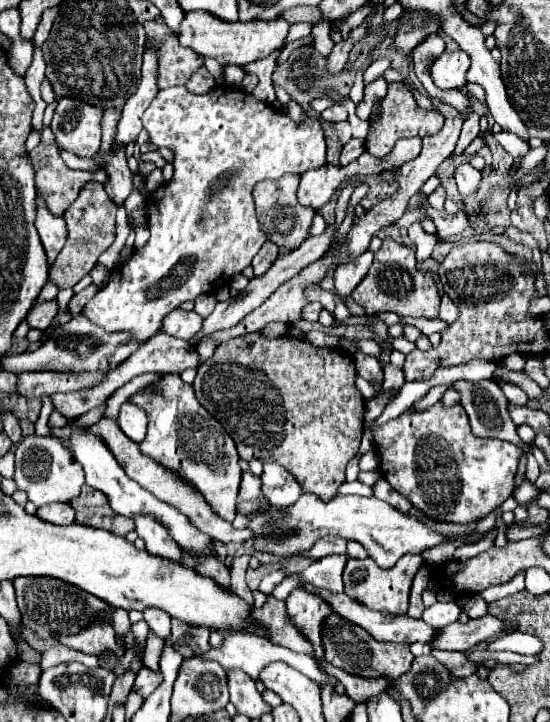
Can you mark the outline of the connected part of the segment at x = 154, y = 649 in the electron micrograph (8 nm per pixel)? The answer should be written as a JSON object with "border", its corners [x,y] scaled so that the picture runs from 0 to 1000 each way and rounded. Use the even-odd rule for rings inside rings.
{"border":[[[273,878],[269,886],[273,889],[265,892],[265,900],[262,900],[262,922],[280,928],[280,925],[287,925],[287,914],[291,914],[291,903],[295,903],[298,889],[291,889],[280,878]]]}

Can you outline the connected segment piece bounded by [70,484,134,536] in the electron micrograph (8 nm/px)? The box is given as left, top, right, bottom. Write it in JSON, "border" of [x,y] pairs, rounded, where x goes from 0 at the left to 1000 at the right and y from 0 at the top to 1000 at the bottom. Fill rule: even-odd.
{"border":[[[153,670],[145,687],[127,698],[135,701],[138,715],[153,729],[196,729],[196,737],[218,737],[218,742],[244,734],[244,723],[207,712],[207,706],[200,706],[200,695],[193,695],[193,687],[167,673]]]}

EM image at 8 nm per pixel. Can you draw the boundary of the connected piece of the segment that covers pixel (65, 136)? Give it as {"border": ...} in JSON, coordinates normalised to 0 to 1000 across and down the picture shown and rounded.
{"border":[[[105,136],[91,177],[105,202],[120,211],[135,216],[175,216],[182,208],[182,166],[182,150],[135,136]]]}

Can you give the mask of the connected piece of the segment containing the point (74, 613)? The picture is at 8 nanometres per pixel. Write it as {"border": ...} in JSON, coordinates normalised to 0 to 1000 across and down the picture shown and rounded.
{"border":[[[29,801],[25,803],[29,814],[29,831],[33,831],[33,845],[40,853],[40,864],[69,878],[76,886],[102,884],[98,878],[109,881],[131,881],[160,870],[171,859],[189,859],[204,861],[204,848],[207,842],[182,828],[171,828],[167,823],[156,823],[153,817],[142,817],[120,806],[109,803],[76,803],[76,801]]]}

